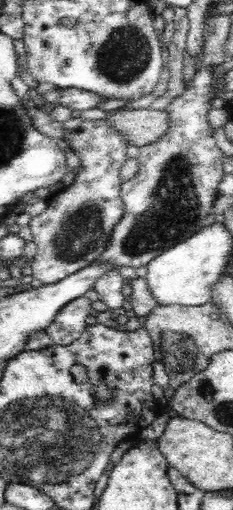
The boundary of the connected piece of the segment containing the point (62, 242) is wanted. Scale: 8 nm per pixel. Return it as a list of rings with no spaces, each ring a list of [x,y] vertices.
[[[70,117],[63,122],[65,134],[63,140],[82,161],[73,184],[60,186],[55,189],[53,195],[47,200],[47,209],[34,216],[29,223],[33,234],[33,241],[37,244],[36,256],[31,260],[32,277],[40,284],[50,285],[64,280],[70,274],[89,266],[100,258],[104,248],[110,242],[110,234],[114,230],[125,212],[125,205],[121,198],[122,180],[120,179],[122,166],[128,160],[127,150],[129,145],[126,140],[106,119],[86,120],[82,117]]]

